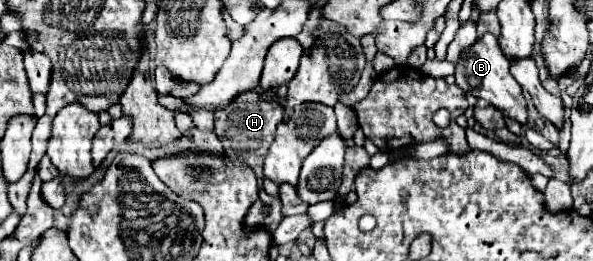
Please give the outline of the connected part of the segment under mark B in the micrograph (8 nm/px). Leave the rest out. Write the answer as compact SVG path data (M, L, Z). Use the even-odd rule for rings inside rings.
M485 33L469 49L461 51L461 55L455 63L455 83L459 89L463 89L467 93L481 97L485 101L491 101L495 107L499 107L505 113L505 117L513 117L521 125L527 123L527 109L525 109L525 99L521 95L521 87L517 85L515 77L511 75L509 59L501 53L501 47L499 47L495 35Z

